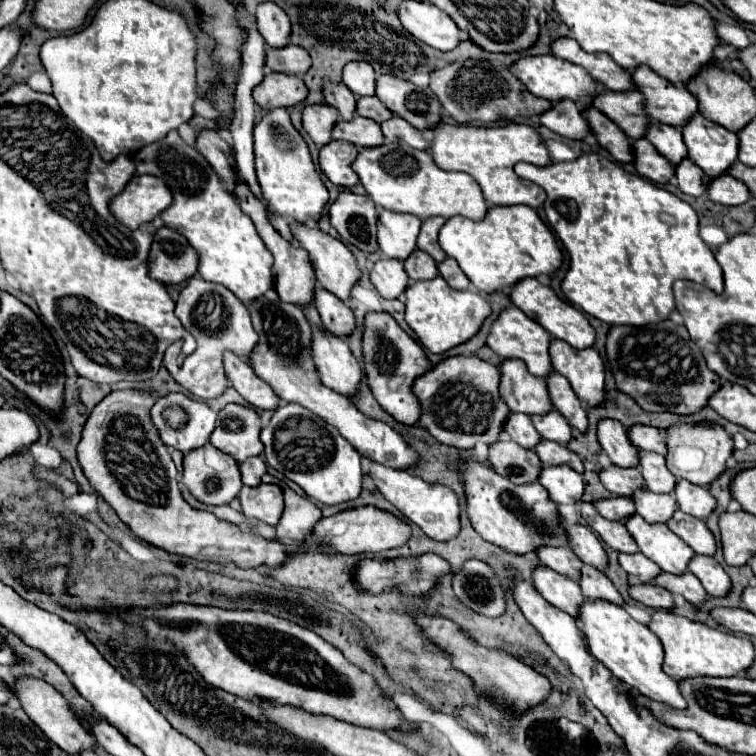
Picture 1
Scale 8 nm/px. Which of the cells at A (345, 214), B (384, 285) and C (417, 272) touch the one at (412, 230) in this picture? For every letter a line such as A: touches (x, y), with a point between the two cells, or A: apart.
A: touches (377, 231)
B: touches (392, 258)
C: touches (411, 254)

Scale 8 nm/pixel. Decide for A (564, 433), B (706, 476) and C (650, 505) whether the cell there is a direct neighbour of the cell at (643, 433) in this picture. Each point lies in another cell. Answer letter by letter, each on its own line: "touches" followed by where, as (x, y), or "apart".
A: apart
B: touches (666, 444)
C: apart

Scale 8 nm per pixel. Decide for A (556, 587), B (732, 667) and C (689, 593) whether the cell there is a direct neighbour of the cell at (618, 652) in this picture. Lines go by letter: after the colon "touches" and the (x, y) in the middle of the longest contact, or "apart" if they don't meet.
A: touches (580, 609)
B: touches (663, 654)
C: apart

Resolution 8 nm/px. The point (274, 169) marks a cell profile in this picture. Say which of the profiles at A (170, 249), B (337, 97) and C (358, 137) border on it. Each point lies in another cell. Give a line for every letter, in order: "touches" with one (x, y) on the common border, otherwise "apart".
A: apart
B: apart
C: apart

